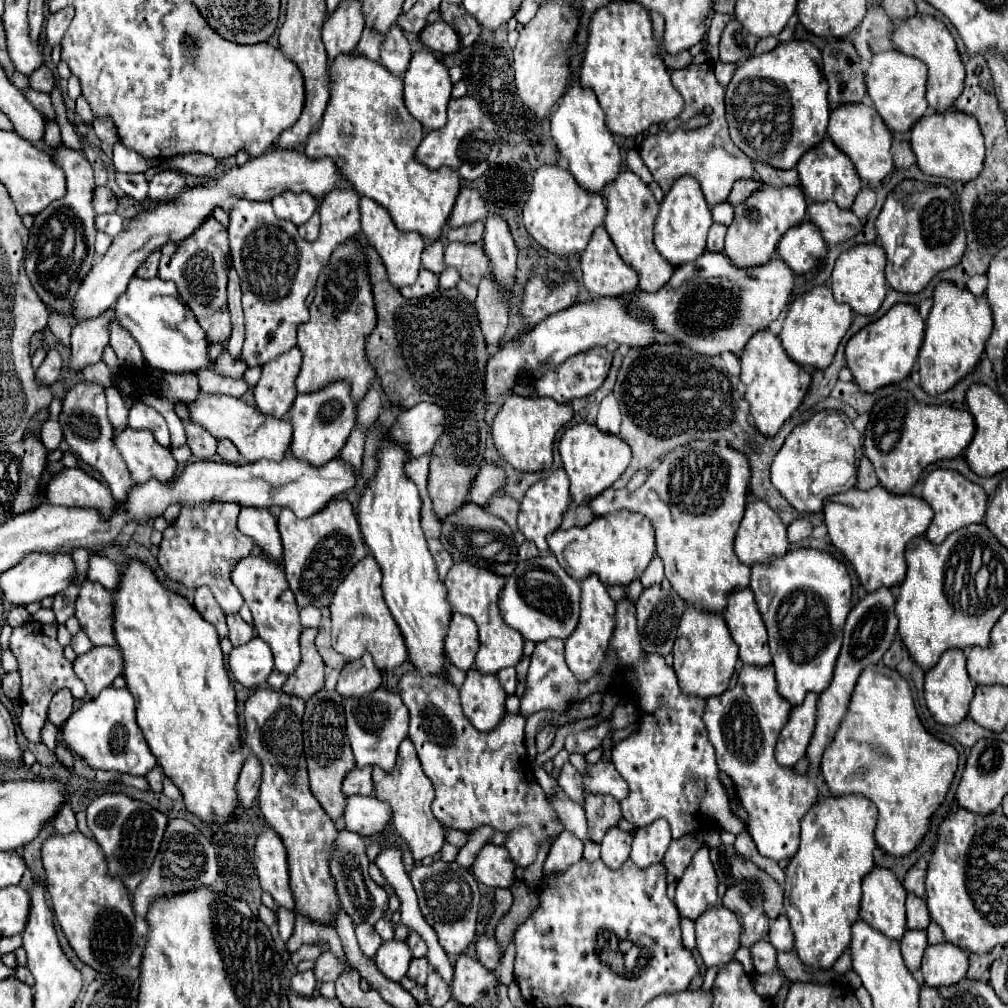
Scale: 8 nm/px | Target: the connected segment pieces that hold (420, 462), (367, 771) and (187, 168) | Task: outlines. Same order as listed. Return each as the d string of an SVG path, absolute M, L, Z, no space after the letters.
M429 454L427 456L419 456L415 460L411 460L409 464L405 464L405 472L407 472L407 478L413 480L417 486L425 488L427 484L427 474L429 474Z
M355 768L351 770L343 780L343 794L345 796L371 796L375 792L373 780L371 780L371 768Z
M185 154L185 156L179 156L179 158L167 160L167 164L171 168L183 170L183 172L187 172L191 176L203 178L203 176L213 172L213 168L217 166L217 160L213 156L207 156L207 154Z

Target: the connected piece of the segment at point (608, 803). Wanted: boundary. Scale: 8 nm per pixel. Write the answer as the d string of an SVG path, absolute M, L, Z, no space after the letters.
M589 796L585 798L585 812L587 812L587 840L601 842L605 832L621 820L619 802L611 796Z

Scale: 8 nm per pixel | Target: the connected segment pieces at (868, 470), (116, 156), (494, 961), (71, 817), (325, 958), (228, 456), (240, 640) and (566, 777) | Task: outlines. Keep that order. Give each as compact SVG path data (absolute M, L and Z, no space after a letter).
M863 456L861 464L859 464L859 476L857 476L857 488L859 490L869 490L869 488L875 488L879 484L877 476L875 476L875 470L873 470L873 464L869 462L867 456Z
M121 142L113 144L113 165L121 172L145 172L151 164L137 152L125 148Z
M479 936L477 938L477 958L489 968L495 970L499 960L503 958L503 948L499 946L499 942L495 938L487 938L487 936Z
M69 804L63 806L61 814L51 822L53 828L59 832L59 834L71 834L77 830L77 820L75 820L75 812L71 810Z
M327 950L327 952L323 952L323 954L319 956L319 960L315 962L313 972L315 972L315 976L317 976L319 982L331 982L331 980L337 980L337 976L341 976L347 968L353 968L353 966L351 966L349 962L347 962L347 964L339 962L337 956Z
M219 440L217 442L217 454L223 460L227 460L227 462L233 462L233 460L239 460L241 458L239 452L237 452L237 448L235 448L235 444L231 440Z
M229 614L227 616L227 626L229 626L229 640L231 640L233 646L243 646L255 636L253 626L243 622L243 618L239 614Z
M565 764L561 768L561 776L559 776L559 786L561 790L571 798L571 800L579 800L583 804L583 788L581 788L581 774L577 772L577 768L573 768L571 764Z

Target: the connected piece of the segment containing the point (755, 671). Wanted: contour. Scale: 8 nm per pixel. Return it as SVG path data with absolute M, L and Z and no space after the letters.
M743 666L739 672L737 686L723 692L721 696L713 696L707 700L703 710L703 722L709 732L709 740L715 746L717 752L717 766L723 770L735 786L737 798L741 806L747 812L747 832L751 834L753 842L757 844L757 850L761 856L771 858L775 862L783 858L793 858L799 848L799 836L801 836L801 820L805 812L819 800L817 792L817 778L807 774L797 774L795 768L779 766L775 760L775 742L781 728L787 724L791 712L791 704L787 704L779 692L775 692L775 670L771 666Z

